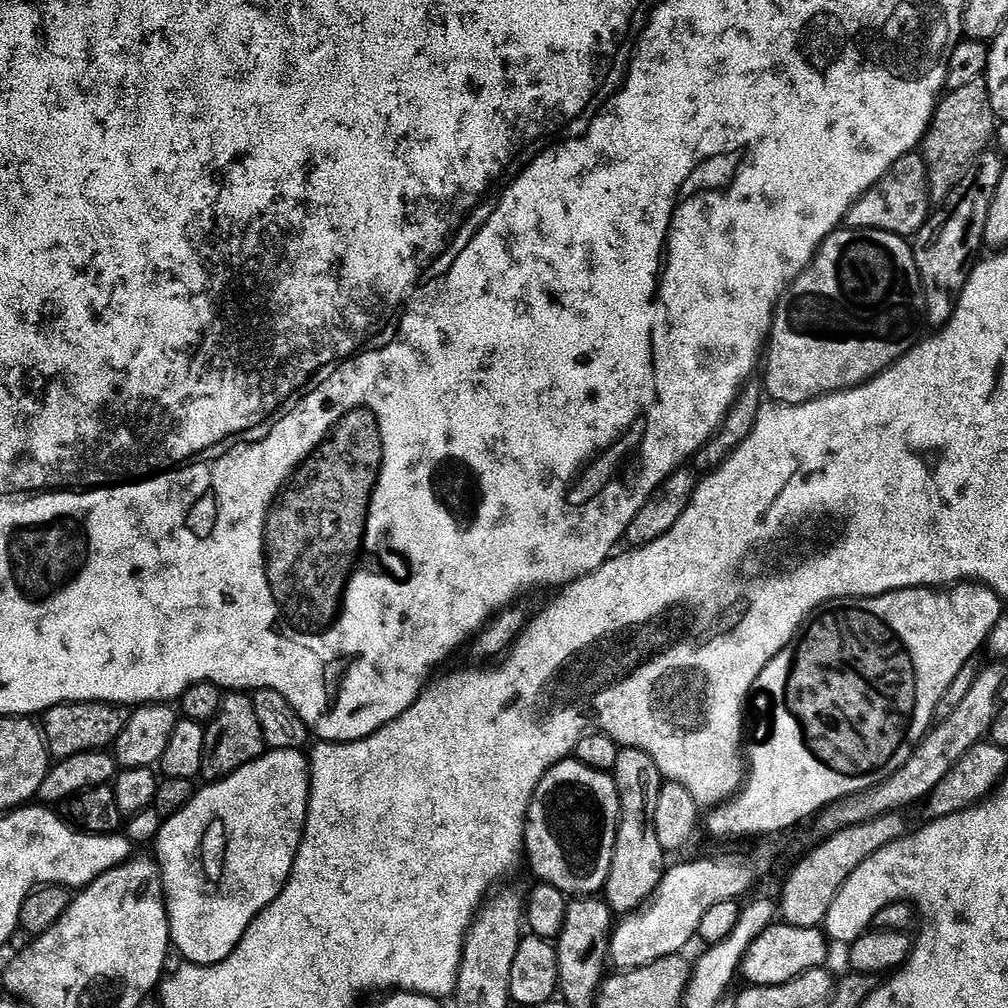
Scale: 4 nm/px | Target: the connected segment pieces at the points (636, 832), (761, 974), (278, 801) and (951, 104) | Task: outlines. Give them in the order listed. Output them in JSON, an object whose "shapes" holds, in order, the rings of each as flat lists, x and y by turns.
{"shapes":[[[626,747,619,749,614,775,620,792,620,827,603,895,615,913,627,914,652,896,666,871,666,851,658,842,653,816,662,777,650,754,644,753,641,748]],[[785,922,773,923,771,927,765,930,764,933,758,935,754,939,752,945,746,950,744,960,740,964,739,975,745,976,747,983,752,986,778,986,790,982,794,978,798,978,804,972,810,971,812,968,823,968,829,962,828,960,828,940,819,927,817,928,799,928,798,926,790,925]],[[268,750,254,762,234,770,234,774,203,786,187,806,165,819,158,837,159,844,164,846,162,876,166,881,170,940,187,963,201,966,230,958,250,922,271,906,291,878,308,817,310,764,303,751]],[[983,79,949,91,937,103,936,113,922,141,924,165,928,168,927,189,935,193,937,204,943,205,972,161,989,147,997,125,998,117,992,112,988,86]]]}

